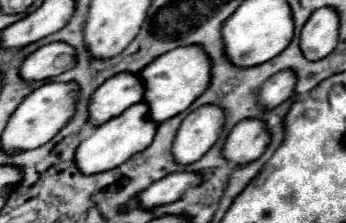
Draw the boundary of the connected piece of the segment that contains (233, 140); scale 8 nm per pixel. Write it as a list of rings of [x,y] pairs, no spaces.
[[[258,119],[240,121],[228,133],[224,147],[222,147],[222,157],[226,161],[230,161],[234,167],[248,165],[264,153],[268,139],[270,137],[268,137],[266,129],[262,129],[262,121],[258,121]]]

